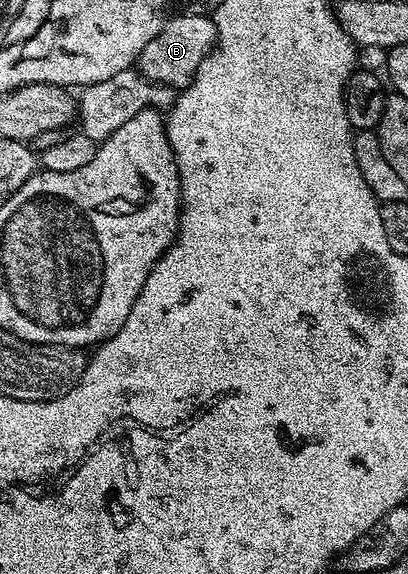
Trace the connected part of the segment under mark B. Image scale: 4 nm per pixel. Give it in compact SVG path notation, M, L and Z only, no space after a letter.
M174 16L167 19L166 25L144 46L138 55L137 71L153 83L162 84L175 90L186 88L200 70L200 64L208 53L214 51L218 43L218 31L213 19L206 16Z

